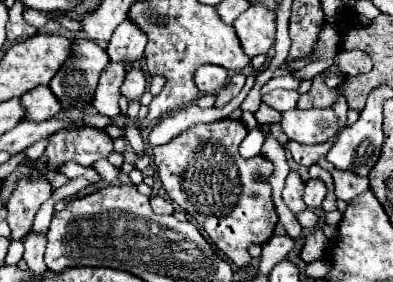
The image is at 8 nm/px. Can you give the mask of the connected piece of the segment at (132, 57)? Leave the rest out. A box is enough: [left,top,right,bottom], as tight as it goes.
[107,19,147,67]

